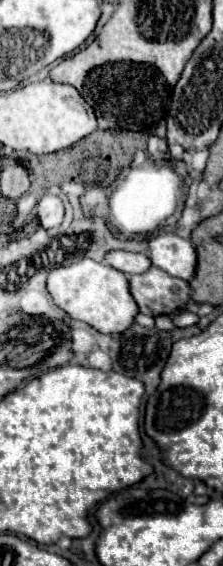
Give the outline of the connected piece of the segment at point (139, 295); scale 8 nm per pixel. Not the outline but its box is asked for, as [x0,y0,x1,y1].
[129,267,191,317]

